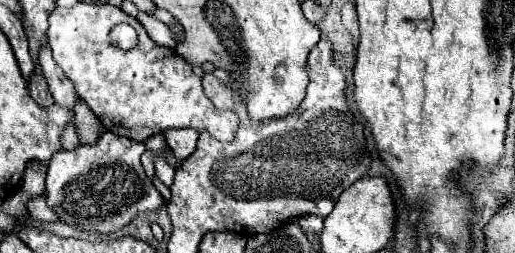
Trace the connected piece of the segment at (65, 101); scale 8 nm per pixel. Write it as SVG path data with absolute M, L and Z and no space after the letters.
M48 42L42 44L40 52L38 52L38 60L40 60L40 68L42 68L42 74L48 82L48 88L54 96L54 100L62 106L68 106L70 110L74 110L74 100L76 100L76 92L74 92L74 86L70 84L70 80L64 76L62 68L54 62L52 58L52 52L48 48Z

